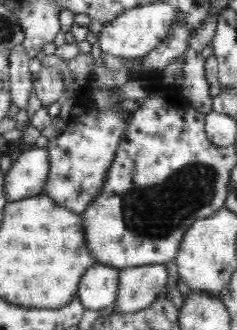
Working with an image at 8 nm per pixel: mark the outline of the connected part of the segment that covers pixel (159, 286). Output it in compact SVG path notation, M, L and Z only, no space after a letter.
M167 263L122 268L117 312L133 313L150 307L166 291L169 282Z

